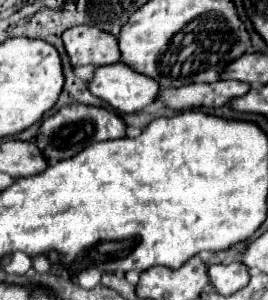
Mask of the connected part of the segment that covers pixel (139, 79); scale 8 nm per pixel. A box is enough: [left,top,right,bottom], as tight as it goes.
[88,62,158,114]

